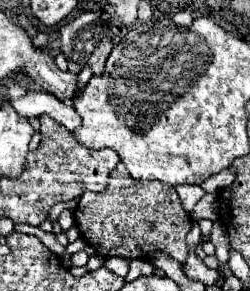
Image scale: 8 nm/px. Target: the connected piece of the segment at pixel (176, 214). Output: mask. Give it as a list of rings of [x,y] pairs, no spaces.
[[[122,162],[114,168],[114,172],[110,174],[108,186],[102,192],[84,192],[82,194],[82,198],[74,210],[74,218],[76,218],[76,228],[82,232],[82,238],[88,244],[92,244],[96,248],[96,252],[104,258],[124,256],[128,260],[132,260],[132,258],[150,260],[156,250],[162,250],[162,252],[170,254],[174,260],[178,260],[182,264],[186,262],[186,256],[188,256],[186,234],[190,232],[192,220],[184,212],[174,186],[158,182],[158,180],[150,180],[150,182],[148,180],[136,180],[128,174],[128,170]]]

